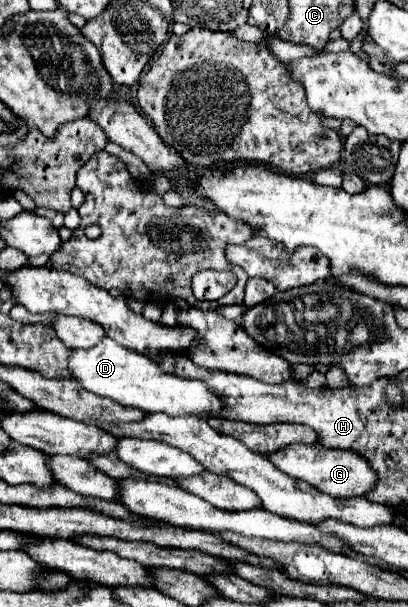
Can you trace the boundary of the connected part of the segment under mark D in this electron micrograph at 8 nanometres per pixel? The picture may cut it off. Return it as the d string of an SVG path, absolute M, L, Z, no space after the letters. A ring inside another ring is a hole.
M108 336L102 338L94 348L72 350L72 356L68 360L68 370L72 378L78 380L90 392L112 398L114 402L124 406L140 408L144 412L164 412L168 416L194 414L200 418L208 418L208 414L212 416L220 414L220 400L212 396L212 392L208 392L204 382L184 380L184 378L166 374L148 356L140 356L138 352L132 352L116 344Z

